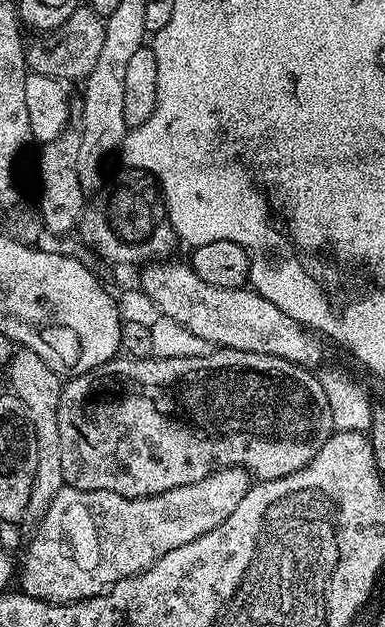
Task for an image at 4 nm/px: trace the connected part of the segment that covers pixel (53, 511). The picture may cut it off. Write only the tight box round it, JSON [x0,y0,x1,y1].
[19,467,251,603]

